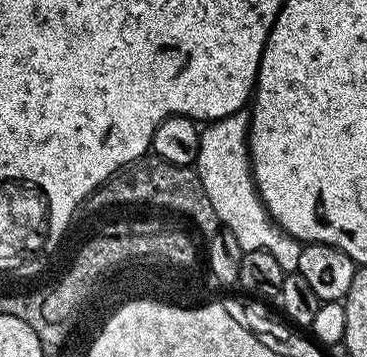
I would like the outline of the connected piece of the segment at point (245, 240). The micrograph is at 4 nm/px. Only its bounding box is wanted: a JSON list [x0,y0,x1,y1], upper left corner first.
[194,109,302,272]

